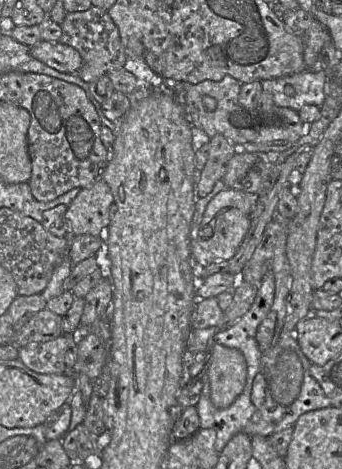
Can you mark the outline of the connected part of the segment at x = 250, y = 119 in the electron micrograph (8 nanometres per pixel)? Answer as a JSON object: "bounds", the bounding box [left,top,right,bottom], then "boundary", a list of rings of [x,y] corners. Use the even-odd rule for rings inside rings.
{"bounds":[166,76,311,153],"boundary":[[[225,76],[221,81],[205,80],[205,81],[202,81],[202,82],[197,83],[197,84],[192,84],[192,83],[183,82],[183,81],[166,80],[166,87],[169,90],[174,90],[174,92],[177,96],[183,96],[184,97],[186,114],[187,114],[188,120],[190,121],[191,126],[203,130],[207,135],[210,136],[210,138],[214,137],[217,134],[221,134],[224,137],[226,137],[228,140],[230,140],[232,143],[234,143],[235,146],[237,146],[237,149],[244,150],[246,152],[265,152],[265,153],[271,152],[271,151],[284,152],[287,149],[289,149],[290,147],[292,147],[302,136],[308,134],[309,127],[307,126],[307,124],[311,124],[311,123],[303,123],[303,121],[299,117],[298,112],[295,111],[295,110],[292,110],[290,108],[285,108],[285,107],[277,107],[276,105],[273,109],[271,109],[269,111],[261,111],[258,108],[247,109],[247,108],[243,107],[239,102],[239,93],[240,93],[240,90],[241,90],[241,85],[242,84],[238,80],[236,80],[235,78],[233,78],[231,76]],[[204,96],[210,96],[210,97],[213,97],[214,99],[216,99],[217,107],[213,112],[209,112],[204,108],[204,106],[202,104],[202,98]]]}

